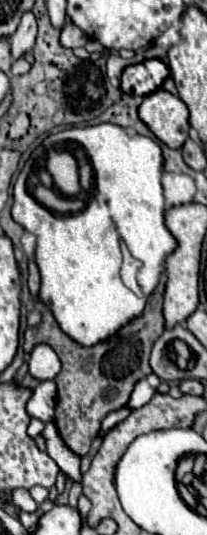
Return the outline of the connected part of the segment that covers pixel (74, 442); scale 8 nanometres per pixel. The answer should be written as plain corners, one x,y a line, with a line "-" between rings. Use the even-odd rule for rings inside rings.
162,276
156,292
152,292
152,296
148,298
144,316
140,316
140,320
134,320
132,324
128,324
120,332
116,332
116,336
112,336
92,348
80,348
80,344
76,344
74,340
64,336
64,332
60,332
60,326
56,324
50,310
42,312
42,322
38,326
28,328
24,332
24,348
36,346
36,344
48,344
62,362
62,370
54,378
54,382
58,386
54,424
58,428
58,434
66,442
66,446
76,456
82,458
88,454
92,440
100,432
100,424
102,424
104,416
116,408
126,406
136,382
140,382
148,374
152,374
148,358
150,358
150,350
152,350
154,342
164,332
164,318
162,318
164,288
166,288
166,276

